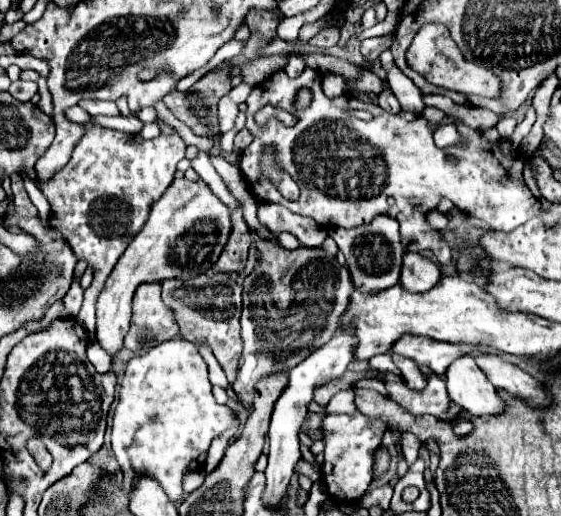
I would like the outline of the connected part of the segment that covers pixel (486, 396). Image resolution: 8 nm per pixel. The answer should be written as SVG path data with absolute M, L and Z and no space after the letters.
M472 355L456 359L446 373L446 385L450 399L474 417L502 415L506 403L500 399L496 387L488 383L486 375L478 369Z

